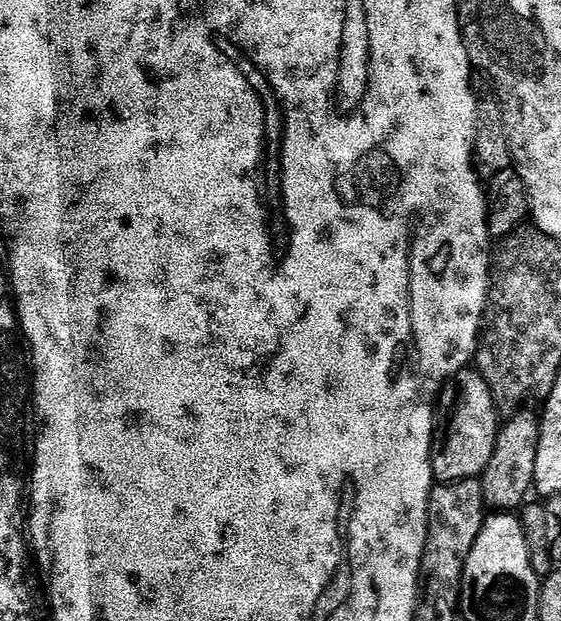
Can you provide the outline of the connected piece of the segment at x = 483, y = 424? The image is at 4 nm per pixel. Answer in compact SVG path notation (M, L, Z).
M467 367L458 374L458 406L446 433L446 450L434 454L434 479L438 483L473 481L481 478L483 471L492 463L492 451L496 451L496 439L500 428L500 407L494 402L492 391L477 368Z

